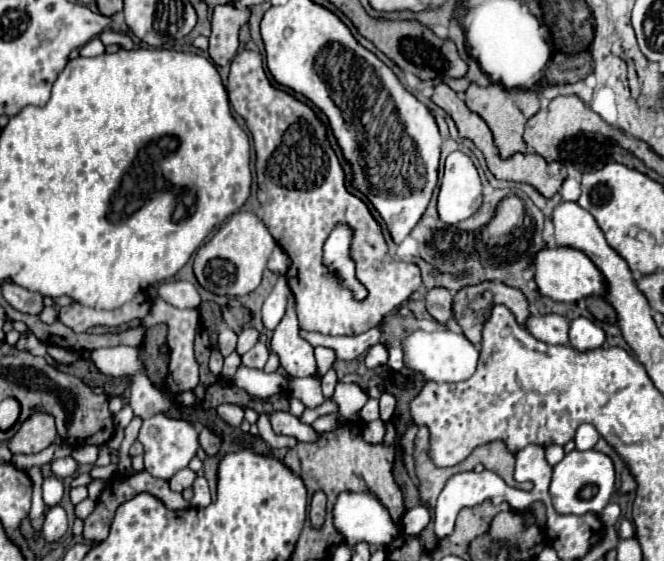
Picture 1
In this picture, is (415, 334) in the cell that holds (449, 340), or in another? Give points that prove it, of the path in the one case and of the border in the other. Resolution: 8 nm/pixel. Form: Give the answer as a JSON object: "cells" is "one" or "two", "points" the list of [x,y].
{"cells":"one","points":[[432,344]]}

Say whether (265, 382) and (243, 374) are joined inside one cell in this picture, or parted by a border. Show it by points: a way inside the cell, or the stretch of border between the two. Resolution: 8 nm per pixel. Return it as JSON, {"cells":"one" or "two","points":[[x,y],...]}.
{"cells":"one","points":[[253,381]]}

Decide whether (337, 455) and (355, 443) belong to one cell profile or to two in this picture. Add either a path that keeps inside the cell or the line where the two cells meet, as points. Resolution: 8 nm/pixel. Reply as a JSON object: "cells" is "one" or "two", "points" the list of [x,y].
{"cells":"one","points":[[346,448]]}

